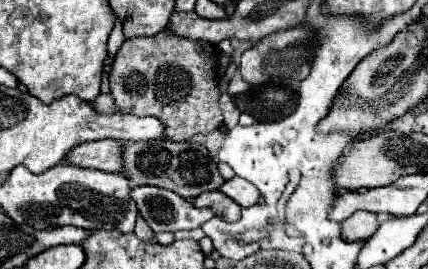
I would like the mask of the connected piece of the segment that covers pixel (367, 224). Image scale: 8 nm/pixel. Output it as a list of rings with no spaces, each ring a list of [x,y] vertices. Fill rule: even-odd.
[[[356,212],[346,222],[342,222],[342,238],[346,242],[366,242],[376,230],[380,222],[372,212]]]

